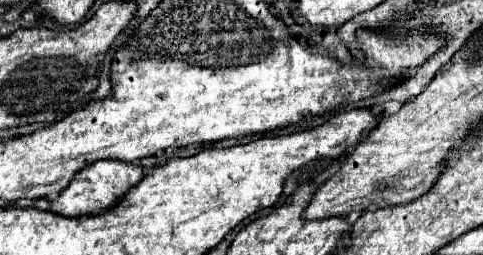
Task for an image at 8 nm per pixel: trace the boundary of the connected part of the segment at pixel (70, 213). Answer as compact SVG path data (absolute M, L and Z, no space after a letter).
M95 161L93 165L81 169L71 185L61 191L57 201L51 203L51 211L63 215L63 217L83 217L83 215L99 215L109 209L113 209L115 203L129 193L139 181L143 179L143 167L141 165L131 165L125 161Z

